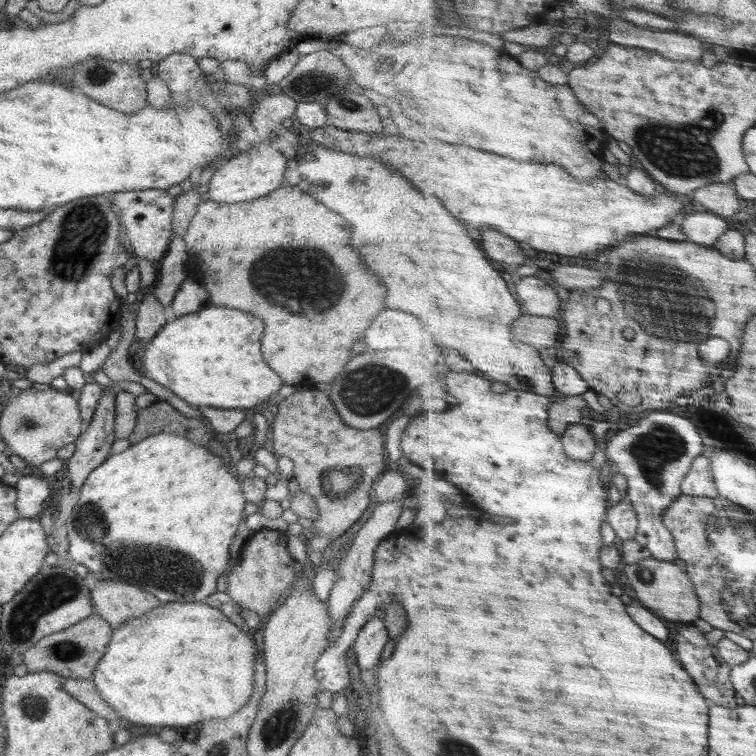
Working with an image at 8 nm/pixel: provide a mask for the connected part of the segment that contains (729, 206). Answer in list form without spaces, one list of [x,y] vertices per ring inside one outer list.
[[[728,183],[711,184],[694,193],[694,200],[698,200],[708,210],[712,210],[712,213],[718,213],[727,220],[736,218],[739,214],[742,208],[740,197],[737,190],[730,188]]]

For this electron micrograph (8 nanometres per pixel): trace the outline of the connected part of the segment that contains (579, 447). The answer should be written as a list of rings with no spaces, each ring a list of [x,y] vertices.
[[[574,424],[568,427],[564,435],[566,453],[579,461],[590,461],[598,452],[598,440],[594,438],[590,426],[586,424]]]

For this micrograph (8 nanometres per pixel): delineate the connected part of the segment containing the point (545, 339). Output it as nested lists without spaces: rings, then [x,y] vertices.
[[[524,314],[514,322],[514,334],[520,340],[539,349],[542,347],[559,347],[560,330],[562,330],[562,325],[556,317]]]

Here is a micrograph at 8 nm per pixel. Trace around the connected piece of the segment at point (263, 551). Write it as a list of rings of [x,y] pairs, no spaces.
[[[262,529],[253,532],[240,553],[239,563],[234,567],[222,583],[226,594],[234,603],[246,610],[258,614],[261,619],[268,618],[278,606],[278,595],[292,587],[299,565],[287,549],[285,531]]]

